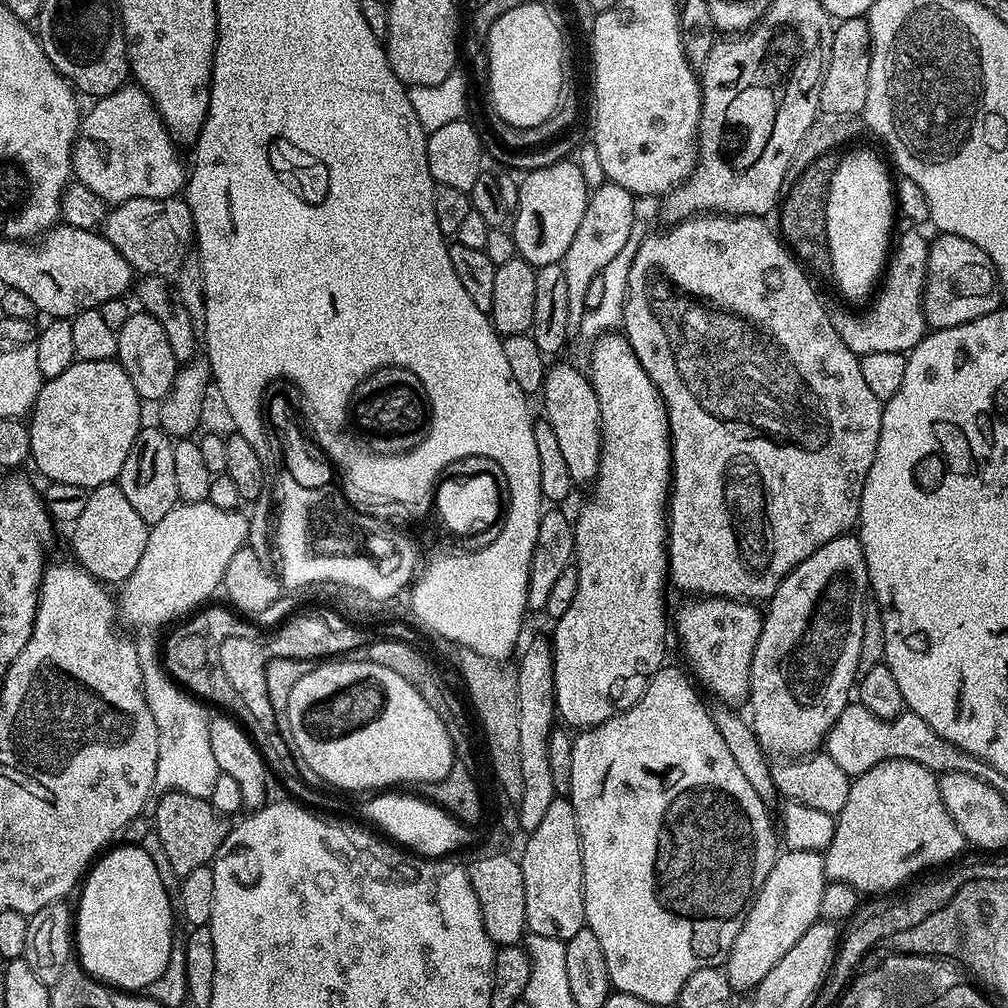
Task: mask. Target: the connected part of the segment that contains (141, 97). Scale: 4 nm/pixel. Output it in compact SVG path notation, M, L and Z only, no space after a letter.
M129 82L124 87L114 90L114 94L109 96L101 96L95 101L96 104L92 109L83 113L80 130L76 133L76 142L72 145L72 171L75 179L82 186L90 186L90 190L94 190L94 194L98 194L98 198L102 198L105 204L115 206L126 202L130 198L170 198L171 196L179 197L186 188L186 160L180 157L180 152L176 149L178 146L177 141L174 139L168 127L164 125L164 119L158 114L158 110L154 106L154 102L146 93L143 88L135 82Z

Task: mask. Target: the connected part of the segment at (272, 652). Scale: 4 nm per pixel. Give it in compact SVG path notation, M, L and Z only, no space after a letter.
M210 607L197 611L191 618L185 619L179 627L182 631L192 634L192 630L204 630L204 624L224 626L224 630L228 630L224 638L224 658L216 658L216 660L190 660L190 656L182 658L180 642L178 642L178 656L176 656L176 638L172 631L169 631L163 641L164 648L162 644L162 663L168 675L177 684L187 689L193 697L209 705L221 704L225 708L221 709L235 717L244 731L252 737L257 750L260 751L260 757L268 765L269 773L275 779L277 776L284 783L285 790L289 792L285 793L305 805L312 806L318 797L318 792L304 784L299 776L298 767L295 766L297 755L294 749L287 745L288 736L285 729L270 706L264 669L271 660L299 662L310 656L340 658L345 654L355 653L352 652L355 648L363 649L367 645L370 639L369 633L364 633L367 631L363 627L353 624L351 620L342 618L337 612L331 610L300 610L287 617L279 626L265 630L241 618L227 607L224 607L225 609Z

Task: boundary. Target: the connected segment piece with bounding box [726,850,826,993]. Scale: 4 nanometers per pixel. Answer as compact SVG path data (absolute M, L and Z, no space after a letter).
M784 850L777 855L728 955L726 971L732 989L737 993L755 990L762 978L766 978L766 974L770 974L778 962L782 962L790 946L794 946L794 942L798 942L798 938L802 938L802 934L806 934L806 930L810 930L810 926L821 919L825 883L824 857L821 853Z

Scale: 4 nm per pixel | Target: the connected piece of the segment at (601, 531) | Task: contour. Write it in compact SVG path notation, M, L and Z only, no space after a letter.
M613 330L604 333L591 345L592 348L592 372L590 379L594 386L594 394L598 394L598 410L602 410L602 450L600 451L600 465L594 483L591 485L592 497L588 505L580 512L580 517L575 517L576 529L576 554L574 565L578 574L578 588L570 608L560 619L555 621L550 643L552 645L552 657L554 658L554 692L556 694L556 710L561 721L565 720L569 729L591 730L597 728L602 722L606 722L614 714L612 708L612 687L628 680L631 676L647 678L659 668L665 667L664 643L670 636L670 612L664 609L664 583L669 583L668 574L668 498L672 487L672 442L668 430L668 411L664 405L662 394L654 382L650 382L650 376L646 370L642 370L642 362L634 354L630 342L619 331Z

